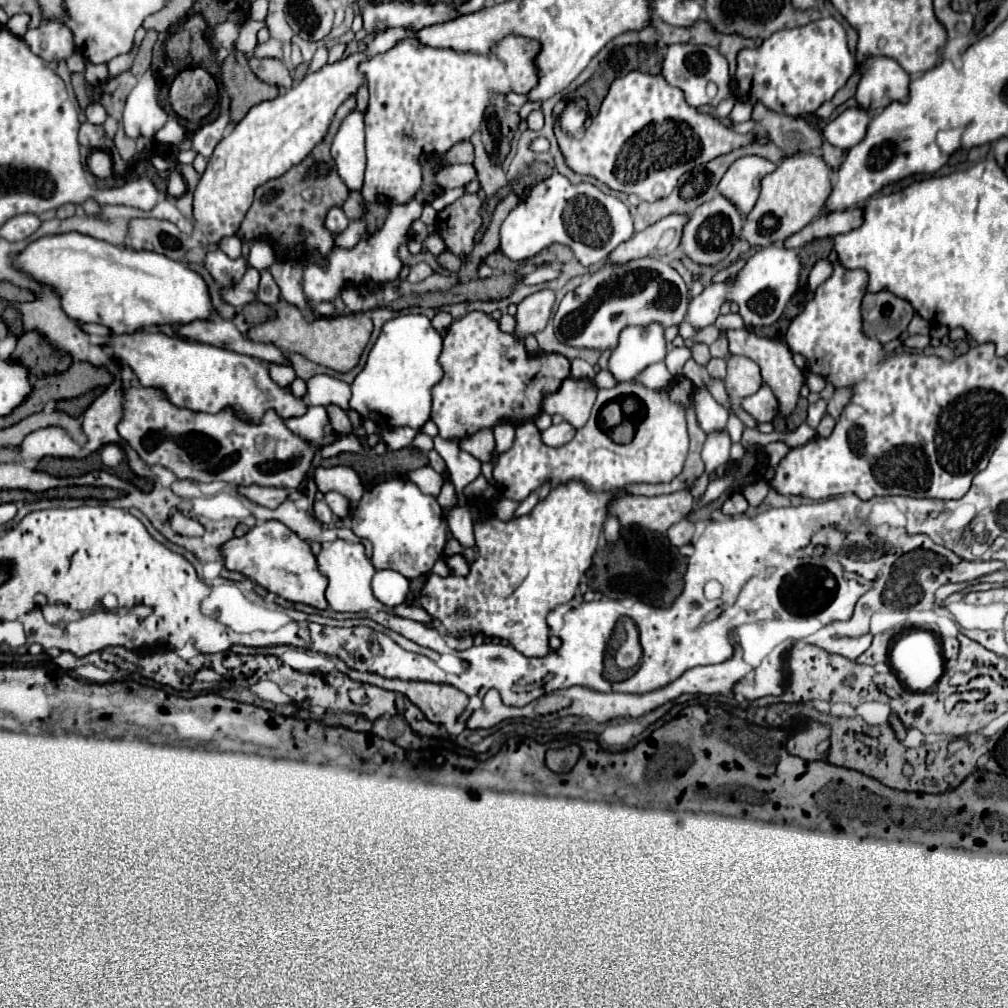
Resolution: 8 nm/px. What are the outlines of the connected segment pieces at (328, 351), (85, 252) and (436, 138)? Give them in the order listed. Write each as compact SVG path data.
M282 298L276 302L274 310L276 310L274 318L270 318L258 326L252 326L246 336L254 342L274 344L286 352L298 352L298 354L306 356L308 360L328 366L336 372L348 372L358 364L358 358L372 334L372 318L368 312L356 312L356 314L346 314L346 316L338 316L338 318L336 316L334 318L318 318L314 322L306 322L302 318L300 310Z
M66 232L30 242L14 260L32 280L58 292L62 310L78 322L96 322L116 334L130 334L152 324L186 324L212 316L206 282L186 264L156 252L138 252Z
M514 34L504 36L488 54L454 52L452 48L426 48L426 44L418 44L418 38L406 38L390 48L390 52L364 60L358 66L370 88L370 102L364 116L368 160L362 186L364 202L408 202L420 188L422 156L428 156L430 152L448 152L454 144L470 140L470 136L480 130L484 112L494 98L506 98L510 92L526 94L538 86L536 56L540 48L538 40Z

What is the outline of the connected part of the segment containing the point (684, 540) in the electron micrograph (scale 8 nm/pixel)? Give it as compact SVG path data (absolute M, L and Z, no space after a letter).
M688 518L676 522L674 526L668 528L668 538L670 538L670 542L672 542L674 546L690 544L692 536L694 536L694 524L692 524Z

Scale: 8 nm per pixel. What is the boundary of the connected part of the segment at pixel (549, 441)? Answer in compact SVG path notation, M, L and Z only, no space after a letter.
M564 420L560 424L552 424L548 430L544 430L542 442L546 446L564 446L574 438L574 432L576 432L576 428L572 424L566 424L566 420Z

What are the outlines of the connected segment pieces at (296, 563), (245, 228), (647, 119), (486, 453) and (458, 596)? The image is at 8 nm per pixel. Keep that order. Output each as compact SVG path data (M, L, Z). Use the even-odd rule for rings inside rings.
M268 520L256 524L252 530L246 532L246 536L224 542L220 550L228 570L244 574L246 578L260 584L268 592L274 592L276 596L288 602L302 602L318 610L328 608L324 598L324 576L318 572L310 544L302 540L296 532L286 528L282 522Z
M350 96L338 108L338 112L328 128L328 134L312 150L312 154L306 156L300 164L292 166L280 178L268 180L264 186L260 186L256 190L254 204L250 206L244 222L240 224L240 230L238 230L238 238L242 242L246 242L246 244L254 244L256 240L268 242L274 248L274 252L286 254L286 260L292 260L292 262L300 262L302 258L310 256L312 252L318 252L322 258L328 256L328 252L334 248L334 238L332 238L332 232L324 226L326 212L332 206L342 206L344 200L348 198L348 188L340 180L340 176L336 172L336 164L330 156L330 144L332 144L332 138L334 138L340 122L354 108L356 108L356 96ZM310 190L312 190L312 198L304 196L304 192L310 194Z
M630 72L612 82L600 112L584 136L566 134L560 128L558 117L553 129L574 172L590 174L612 190L624 194L634 192L646 202L668 196L684 172L744 146L754 138L754 134L734 134L716 118L708 118L698 108L686 104L684 92L666 84L662 74L652 76L642 72Z
M480 430L470 438L460 440L460 448L464 452L470 452L478 460L490 460L494 452L494 436L492 430Z
M568 482L550 490L546 500L538 502L530 514L512 518L510 522L498 520L490 510L484 508L486 520L484 524L474 524L474 528L490 528L490 540L484 542L496 542L496 540L500 542L500 530L496 532L496 528L506 528L506 564L490 562L488 566L488 560L478 556L472 562L472 572L468 576L450 574L442 578L438 574L430 574L428 614L442 622L448 636L464 638L482 632L484 636L506 640L524 656L546 656L550 652L550 626L546 622L546 616L558 604L570 602L576 596L580 580L584 572L590 568L592 554L596 552L598 546L602 524L606 520L606 502L614 494L616 492L590 492L582 482Z

